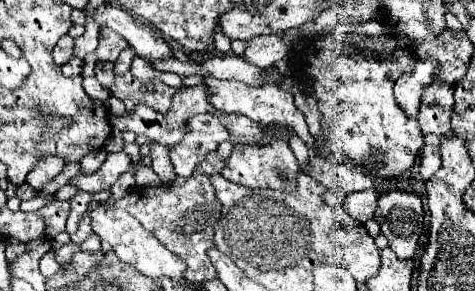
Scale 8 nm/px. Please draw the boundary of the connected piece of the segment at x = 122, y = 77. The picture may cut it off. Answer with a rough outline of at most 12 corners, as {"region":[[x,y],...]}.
{"region":[[134,49],[114,63],[110,93],[132,111],[146,103],[170,109],[174,89],[160,79],[136,79],[130,73]]}

